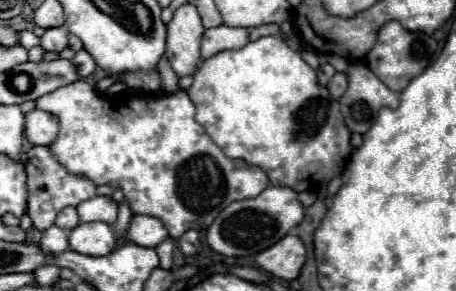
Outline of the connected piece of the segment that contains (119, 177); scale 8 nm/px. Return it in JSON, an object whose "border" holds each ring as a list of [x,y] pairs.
{"border":[[[86,81],[70,83],[46,97],[36,101],[38,109],[50,111],[58,117],[62,125],[62,135],[48,145],[52,157],[76,177],[90,179],[94,185],[108,185],[120,189],[128,201],[134,215],[158,217],[172,239],[178,239],[188,229],[206,229],[222,209],[230,203],[246,197],[258,197],[268,185],[268,177],[260,167],[252,167],[244,161],[234,161],[224,155],[224,151],[206,135],[204,127],[194,119],[194,103],[186,91],[176,91],[172,95],[132,95],[126,93],[126,101],[118,97],[108,97],[88,85]]]}

